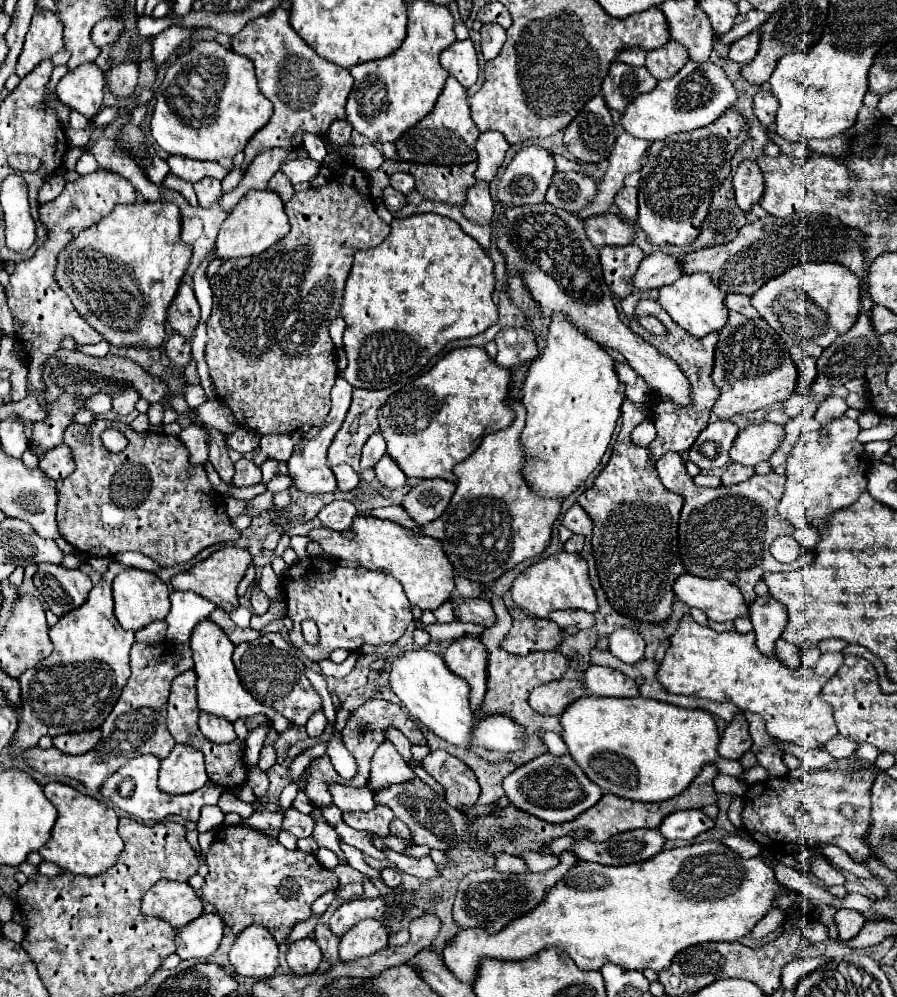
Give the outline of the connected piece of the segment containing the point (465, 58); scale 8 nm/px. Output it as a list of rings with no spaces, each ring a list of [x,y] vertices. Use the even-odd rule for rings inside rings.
[[[470,39],[456,41],[440,55],[440,65],[460,81],[462,87],[470,89],[478,77],[478,59],[474,51],[474,43]]]

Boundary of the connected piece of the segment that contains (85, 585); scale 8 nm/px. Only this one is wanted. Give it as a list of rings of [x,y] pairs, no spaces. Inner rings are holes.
[[[48,563],[40,565],[34,575],[34,585],[56,617],[80,607],[92,589],[92,581],[82,569],[64,569]]]

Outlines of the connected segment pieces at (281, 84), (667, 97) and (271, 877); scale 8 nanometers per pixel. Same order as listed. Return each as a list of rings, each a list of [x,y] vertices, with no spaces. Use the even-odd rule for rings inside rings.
[[[278,7],[272,13],[250,21],[238,35],[232,37],[232,51],[254,61],[258,89],[274,105],[272,119],[258,133],[254,133],[244,149],[242,171],[250,167],[260,151],[272,147],[296,151],[302,147],[300,143],[306,133],[326,135],[332,121],[346,119],[344,105],[354,83],[350,71],[326,61],[312,47],[308,47],[298,33],[292,31],[288,17],[290,13]]]
[[[688,61],[672,79],[658,81],[654,91],[648,91],[632,101],[622,113],[620,125],[626,133],[638,139],[658,141],[674,133],[694,131],[714,123],[728,107],[734,105],[734,101],[736,89],[732,89],[732,83],[718,65],[712,65],[710,61],[706,65],[696,65],[694,61]]]
[[[224,827],[216,833],[208,853],[210,873],[200,895],[214,905],[216,913],[234,935],[260,923],[282,945],[292,927],[310,917],[310,905],[326,891],[338,889],[338,879],[324,869],[314,853],[286,849],[276,839],[250,827]]]

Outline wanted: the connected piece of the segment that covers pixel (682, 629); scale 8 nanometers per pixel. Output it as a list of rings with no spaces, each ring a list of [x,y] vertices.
[[[684,615],[678,631],[670,639],[670,649],[666,651],[656,679],[670,693],[712,701],[732,701],[740,711],[762,715],[766,721],[766,733],[776,743],[758,752],[756,758],[771,777],[782,777],[787,775],[788,768],[782,762],[783,753],[778,743],[820,747],[828,741],[824,747],[836,759],[852,757],[858,749],[858,743],[836,735],[832,707],[820,699],[822,687],[836,675],[836,671],[842,667],[842,661],[842,653],[824,653],[816,667],[800,665],[798,669],[788,669],[782,661],[776,661],[774,657],[768,657],[756,649],[754,631],[746,635],[738,631],[716,633],[710,627],[698,625],[692,615]]]

